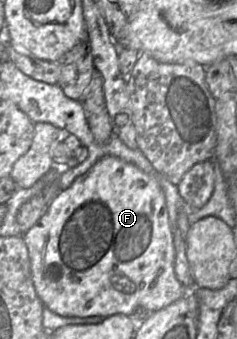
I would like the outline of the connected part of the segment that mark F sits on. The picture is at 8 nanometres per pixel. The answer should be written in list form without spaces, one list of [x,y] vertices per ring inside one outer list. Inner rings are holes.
[[[114,156],[100,159],[87,173],[78,177],[67,189],[51,202],[40,220],[23,234],[30,261],[30,270],[35,291],[44,307],[65,317],[109,317],[115,314],[133,315],[137,311],[154,313],[187,294],[187,289],[178,281],[174,271],[175,249],[165,194],[158,181],[136,165]]]

